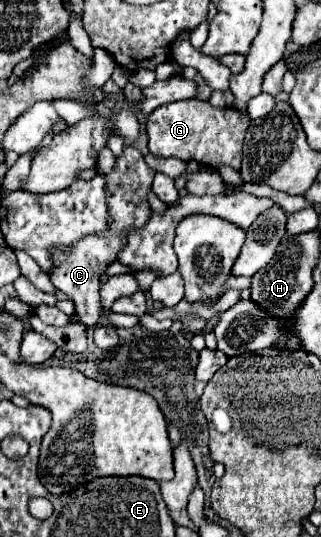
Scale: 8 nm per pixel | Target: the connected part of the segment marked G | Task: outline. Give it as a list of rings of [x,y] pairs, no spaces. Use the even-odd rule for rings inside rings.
[[[186,99],[158,107],[148,117],[148,149],[158,157],[178,157],[182,161],[196,161],[204,167],[230,165],[240,169],[242,143],[250,117],[234,107],[212,107],[210,101]]]

